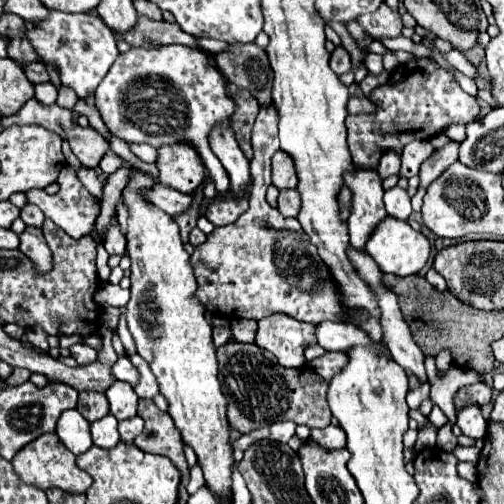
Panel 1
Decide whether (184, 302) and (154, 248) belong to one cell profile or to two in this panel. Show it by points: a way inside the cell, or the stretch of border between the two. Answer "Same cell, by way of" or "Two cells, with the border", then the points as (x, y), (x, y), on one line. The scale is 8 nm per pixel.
Same cell, by way of (168, 277)

